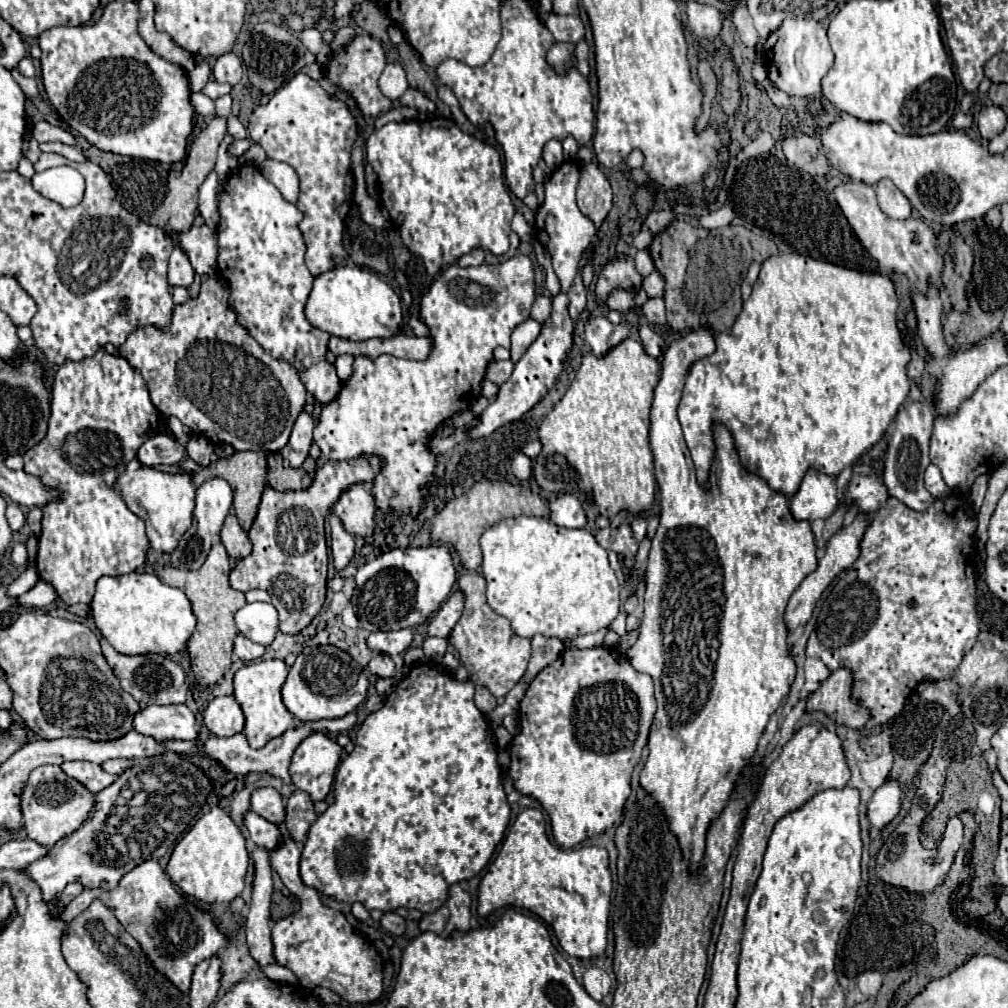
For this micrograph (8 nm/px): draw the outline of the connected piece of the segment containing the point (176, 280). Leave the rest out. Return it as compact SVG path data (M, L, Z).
M176 245L172 255L170 255L170 263L168 263L168 281L170 285L182 285L182 287L190 287L194 279L194 269L190 265L188 255Z

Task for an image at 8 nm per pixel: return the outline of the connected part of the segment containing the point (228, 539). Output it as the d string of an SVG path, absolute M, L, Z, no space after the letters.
M228 515L222 527L222 543L228 549L228 555L232 559L244 559L252 553L252 543L248 539L248 533L238 525L236 515Z

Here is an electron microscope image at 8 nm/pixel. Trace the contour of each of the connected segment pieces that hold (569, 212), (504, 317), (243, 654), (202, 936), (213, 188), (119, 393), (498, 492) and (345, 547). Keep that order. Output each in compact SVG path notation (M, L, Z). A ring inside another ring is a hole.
M572 161L562 163L552 175L550 179L544 183L546 187L546 201L542 203L542 207L536 213L536 221L534 221L534 231L540 243L544 243L550 253L552 253L552 265L554 265L554 273L560 281L560 287L564 293L570 291L574 275L578 271L578 261L582 257L582 253L586 251L586 247L590 245L590 239L596 233L594 223L580 213L580 209L576 207L576 185L578 185L578 175L580 175L580 167Z
M518 253L516 257L500 263L462 269L458 263L444 269L430 285L430 291L422 297L420 303L420 319L428 325L432 333L434 351L426 361L414 359L394 359L390 355L380 355L378 359L356 357L354 359L354 375L342 385L340 395L322 407L320 423L314 431L314 441L322 449L322 457L330 461L352 459L368 453L376 453L384 459L384 469L378 479L374 479L374 493L378 509L396 509L408 511L422 503L424 485L432 481L436 457L426 449L426 441L438 429L438 423L444 423L454 413L468 409L478 397L482 389L482 379L486 367L492 359L494 347L502 345L510 349L512 331L528 319L530 307L536 299L534 285L534 267L530 257Z
M238 635L236 641L234 641L234 653L242 659L242 661L254 661L254 659L260 659L264 655L264 647L260 643L254 643L250 641L248 637L244 635Z
M156 859L144 861L142 865L128 871L112 891L84 888L66 907L62 919L70 921L78 917L80 909L86 909L94 899L102 901L112 911L112 915L124 925L124 929L140 943L144 955L148 957L148 961L152 961L152 967L168 977L168 981L182 993L188 993L196 965L204 959L218 957L228 945L228 937L220 931L212 913L190 903L176 889L176 885Z
M212 171L198 191L198 211L208 227L218 225L218 191L220 191L220 177L216 171Z
M96 355L76 363L66 361L56 371L52 383L52 415L48 421L48 433L42 443L26 451L22 459L26 473L38 475L46 485L62 491L62 503L48 503L42 509L44 519L42 533L38 537L36 567L40 579L50 583L66 605L92 603L96 591L94 587L100 577L120 577L144 565L148 553L144 523L126 507L124 499L112 489L112 485L114 479L126 469L126 463L134 459L138 447L156 431L158 411L150 403L146 381L124 357L110 355L104 359L102 355ZM78 437L82 443L86 443L86 447L78 447Z
M482 479L478 481L466 495L452 499L432 521L432 539L452 543L462 559L462 565L466 569L478 569L482 565L482 551L480 551L480 535L486 527L498 523L504 517L514 515L532 515L532 517L550 517L548 503L534 495L528 487L522 485L510 485L506 481L490 481Z
M334 511L330 513L328 519L330 519L330 537L332 537L332 541L330 541L332 543L330 545L332 561L334 561L334 567L340 571L348 565L350 557L354 555L354 535L350 535L344 529L342 521L338 519L338 515Z

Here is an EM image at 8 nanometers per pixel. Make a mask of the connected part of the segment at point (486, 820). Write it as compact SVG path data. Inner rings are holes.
M422 663L410 671L406 679L398 683L398 687L386 697L384 707L376 713L370 713L360 725L354 737L354 751L338 765L336 781L334 781L334 803L314 821L308 833L308 841L302 849L300 859L300 877L306 887L316 889L322 895L328 895L340 903L362 903L368 911L396 911L398 907L418 909L422 913L434 913L446 901L446 891L452 883L470 879L478 875L486 863L490 861L496 845L502 841L504 831L510 821L510 803L506 801L506 793L500 781L500 767L496 761L496 743L490 725L484 715L474 705L474 683L460 683L454 677L442 673L432 663Z

